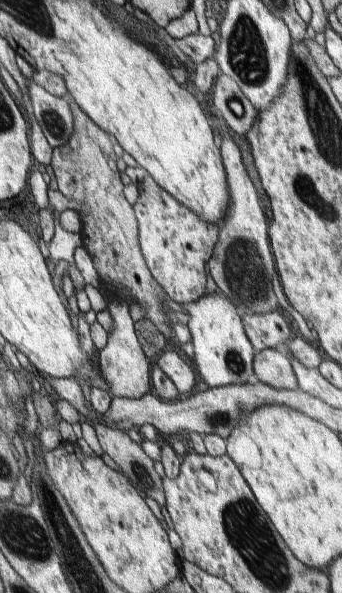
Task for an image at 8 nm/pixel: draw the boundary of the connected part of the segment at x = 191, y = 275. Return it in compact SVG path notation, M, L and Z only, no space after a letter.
M150 174L137 187L140 194L133 209L139 225L141 251L153 277L177 304L199 301L207 289L207 265L220 242L221 223L213 225L201 219L169 195Z

